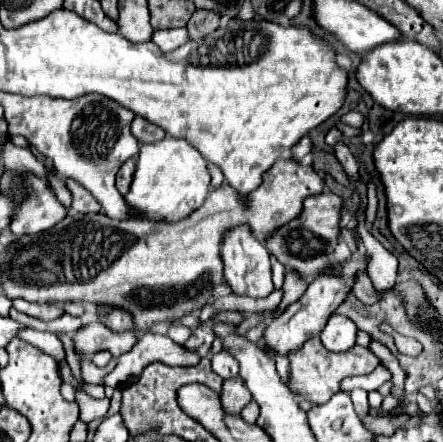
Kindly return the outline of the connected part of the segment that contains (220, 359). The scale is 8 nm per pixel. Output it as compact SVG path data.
M220 351L212 357L212 369L214 373L218 373L222 379L232 379L238 377L238 365L236 359L232 359L232 355L228 355L226 351Z

